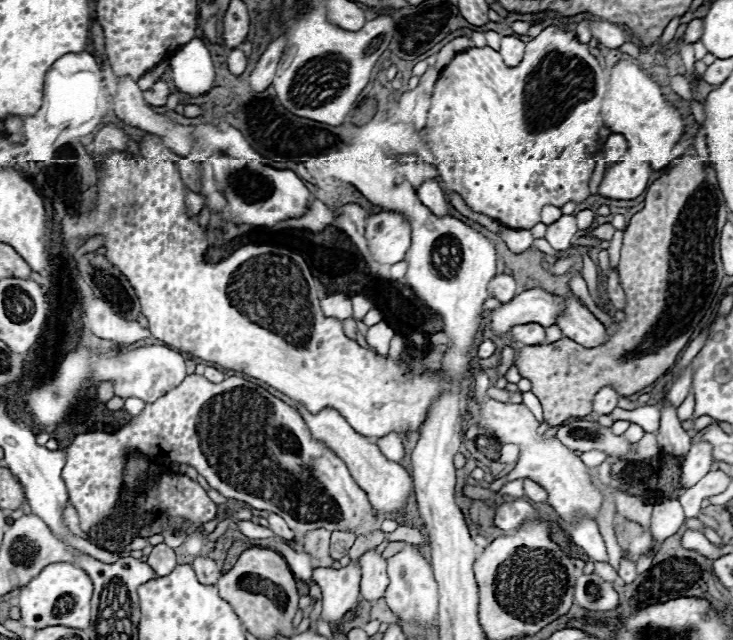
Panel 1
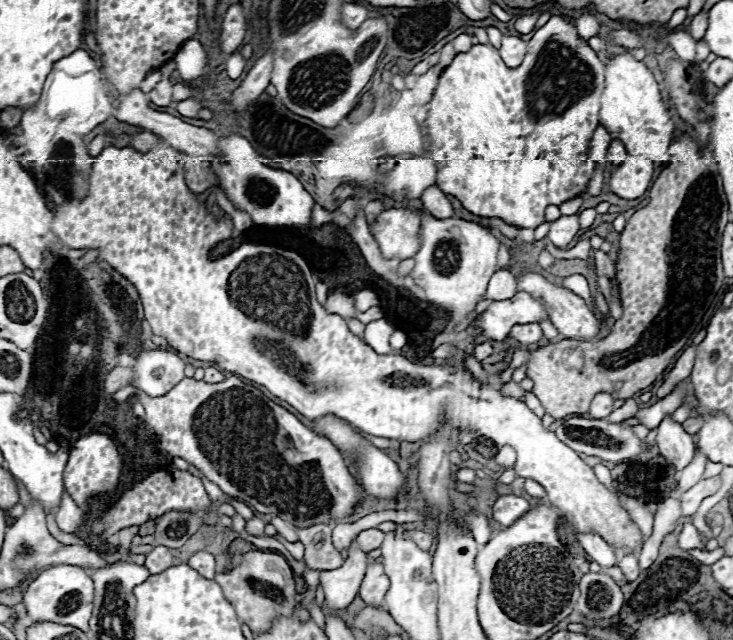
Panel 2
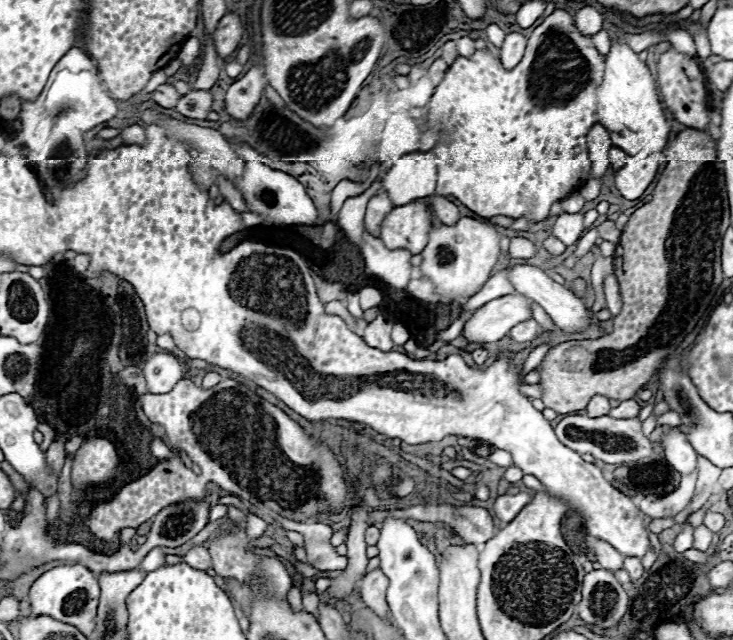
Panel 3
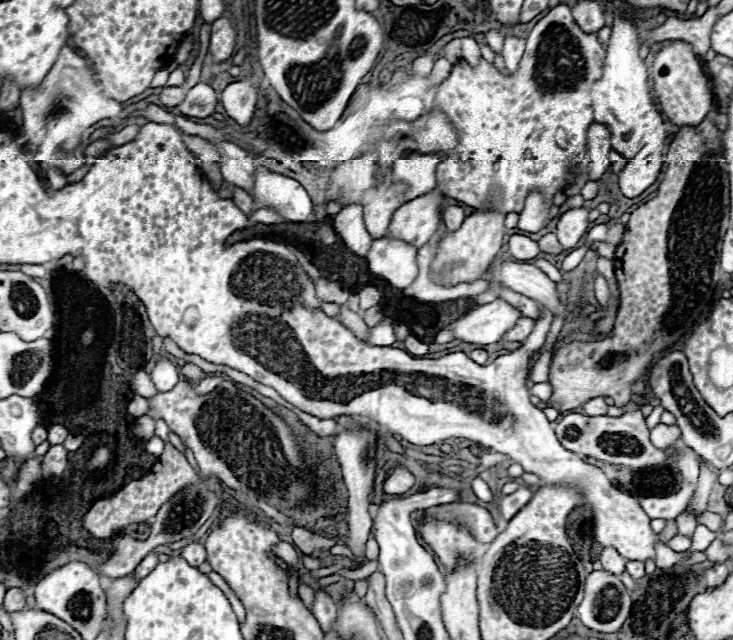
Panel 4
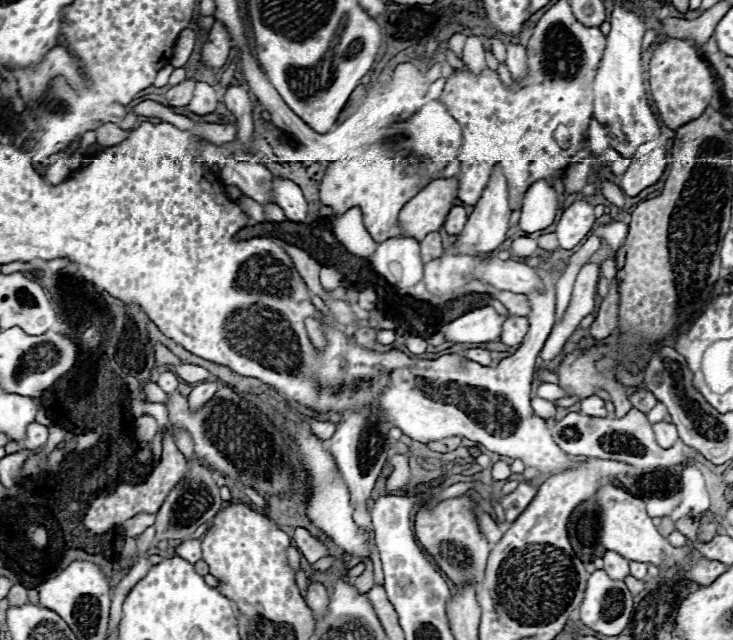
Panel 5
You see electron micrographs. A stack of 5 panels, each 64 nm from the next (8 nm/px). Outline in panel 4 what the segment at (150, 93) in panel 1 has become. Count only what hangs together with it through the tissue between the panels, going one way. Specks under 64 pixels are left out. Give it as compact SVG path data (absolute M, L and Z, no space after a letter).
M164 86L162 92L158 94L160 102L164 106L170 106L170 108L172 106L178 106L184 100L184 96L186 96L186 90L184 88L176 88L176 86Z

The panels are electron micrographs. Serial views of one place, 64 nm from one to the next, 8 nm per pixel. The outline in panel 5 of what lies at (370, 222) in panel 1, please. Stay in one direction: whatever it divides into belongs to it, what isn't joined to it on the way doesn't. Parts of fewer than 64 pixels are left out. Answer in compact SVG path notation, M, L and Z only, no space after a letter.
M434 180L430 182L414 200L402 208L398 214L398 226L406 232L408 238L418 242L424 240L426 234L438 232L446 220L446 214L454 206L456 200L456 180Z

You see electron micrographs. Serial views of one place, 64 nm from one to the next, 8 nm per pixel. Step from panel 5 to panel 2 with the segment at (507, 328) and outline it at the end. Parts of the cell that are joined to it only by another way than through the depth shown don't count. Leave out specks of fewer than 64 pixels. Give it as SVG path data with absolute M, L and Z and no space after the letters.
M518 324L510 330L510 336L516 338L520 344L528 346L528 344L536 344L542 340L542 328L540 324Z

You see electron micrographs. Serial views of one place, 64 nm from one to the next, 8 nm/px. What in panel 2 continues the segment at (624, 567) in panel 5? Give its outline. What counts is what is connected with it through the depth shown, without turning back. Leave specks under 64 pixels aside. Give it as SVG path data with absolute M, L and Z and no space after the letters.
M578 532L576 540L586 550L590 560L598 562L600 566L608 568L608 566L616 566L618 564L618 558L612 552L612 548L608 546L608 542L604 542L602 536L598 536L596 532Z

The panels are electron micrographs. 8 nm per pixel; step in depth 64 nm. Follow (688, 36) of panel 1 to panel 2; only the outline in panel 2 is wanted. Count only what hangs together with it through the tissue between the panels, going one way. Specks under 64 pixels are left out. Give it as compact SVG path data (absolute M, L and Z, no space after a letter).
M700 12L692 18L690 26L688 26L688 34L694 38L694 40L700 40L706 32L706 24L708 24L708 12Z

